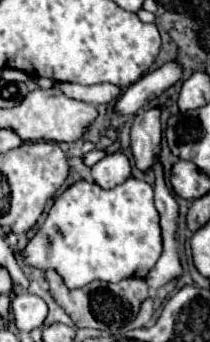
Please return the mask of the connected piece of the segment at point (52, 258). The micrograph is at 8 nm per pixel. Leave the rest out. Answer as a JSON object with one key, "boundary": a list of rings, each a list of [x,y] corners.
{"boundary":[[[85,179],[67,187],[47,213],[35,237],[23,249],[25,265],[55,269],[69,289],[83,287],[93,279],[119,283],[127,277],[145,279],[163,251],[159,213],[155,211],[153,187],[143,179],[127,179],[115,189],[101,189]]]}

